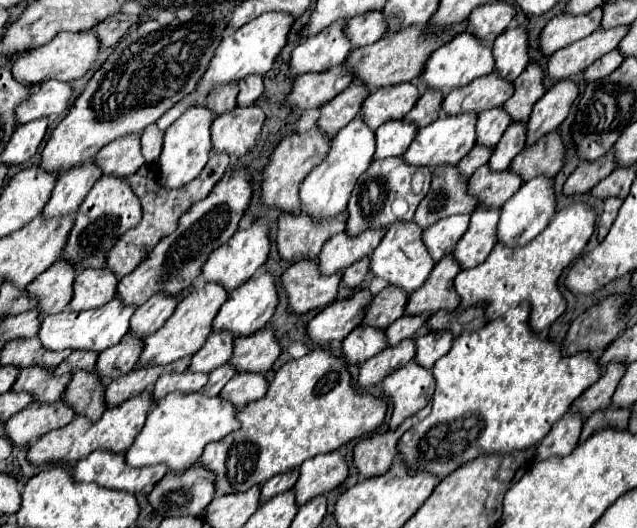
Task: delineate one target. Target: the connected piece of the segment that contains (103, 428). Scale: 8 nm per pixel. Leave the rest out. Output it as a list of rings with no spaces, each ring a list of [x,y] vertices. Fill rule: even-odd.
[[[147,388],[139,396],[133,396],[131,400],[125,400],[123,404],[119,404],[115,408],[107,408],[97,422],[91,422],[85,416],[75,416],[71,424],[43,434],[29,448],[27,458],[33,464],[43,464],[43,462],[73,464],[73,462],[89,456],[93,450],[101,450],[101,448],[107,448],[111,452],[125,452],[133,444],[135,436],[141,432],[151,406],[153,406],[153,396],[151,396],[151,388]]]

